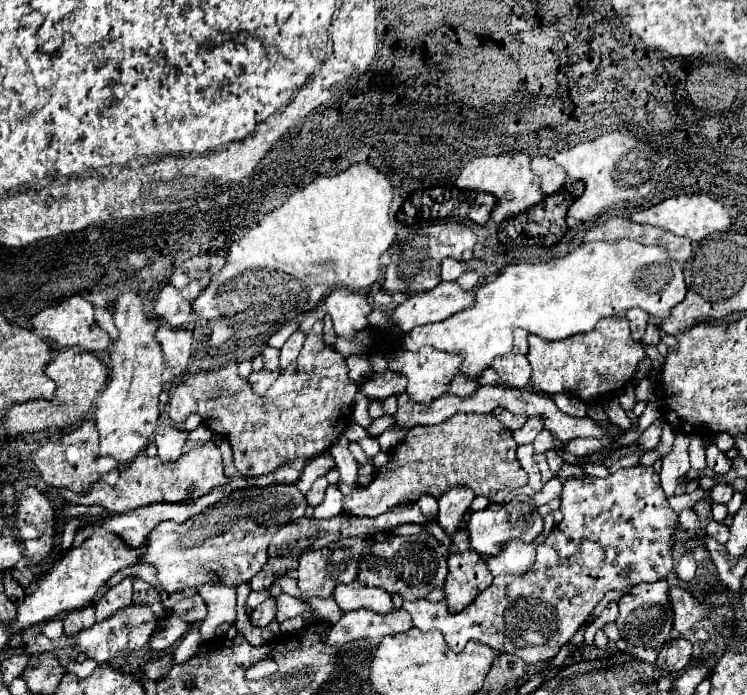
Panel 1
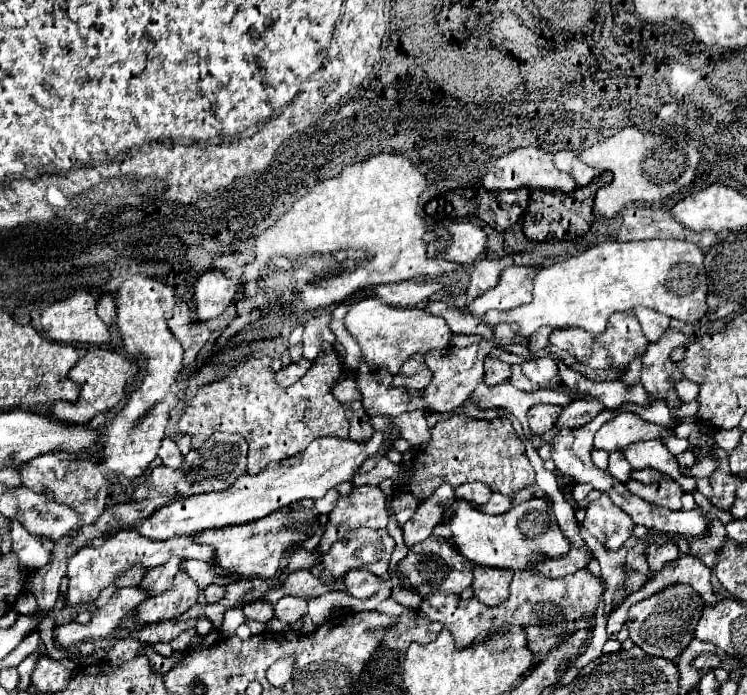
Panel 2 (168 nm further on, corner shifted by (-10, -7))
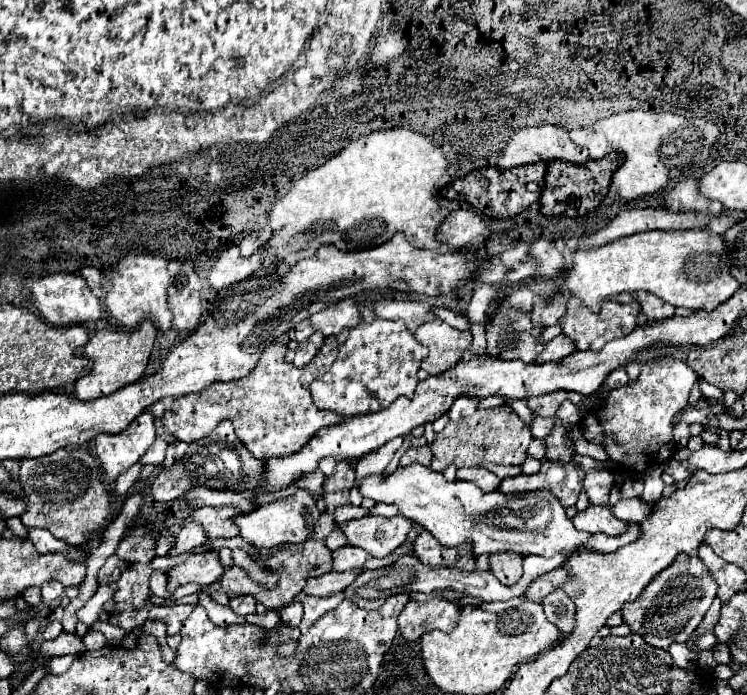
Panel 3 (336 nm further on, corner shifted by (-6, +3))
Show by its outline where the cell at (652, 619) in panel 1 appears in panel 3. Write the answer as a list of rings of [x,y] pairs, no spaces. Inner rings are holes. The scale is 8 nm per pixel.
[[[680,554],[666,572],[660,572],[638,596],[638,600],[626,602],[620,610],[624,622],[630,626],[632,634],[642,636],[654,648],[670,648],[676,642],[686,642],[698,624],[702,622],[706,610],[716,596],[716,582],[712,580],[708,568],[698,556]]]

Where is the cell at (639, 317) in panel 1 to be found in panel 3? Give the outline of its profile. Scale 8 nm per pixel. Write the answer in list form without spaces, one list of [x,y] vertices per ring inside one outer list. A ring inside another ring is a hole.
[[[638,292],[636,294],[636,300],[640,302],[642,306],[642,312],[646,314],[646,318],[650,322],[658,322],[658,320],[664,320],[664,318],[672,318],[674,316],[674,308],[666,302],[662,302],[658,296],[654,294],[648,294],[648,292]]]

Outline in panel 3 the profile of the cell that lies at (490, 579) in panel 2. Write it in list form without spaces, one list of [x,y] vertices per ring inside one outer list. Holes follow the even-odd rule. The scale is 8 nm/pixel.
[[[502,552],[490,556],[490,572],[504,584],[512,586],[522,576],[522,556],[514,552]]]

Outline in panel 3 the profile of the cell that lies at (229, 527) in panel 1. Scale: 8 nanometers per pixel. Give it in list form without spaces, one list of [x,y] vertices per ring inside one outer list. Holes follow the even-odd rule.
[[[302,488],[292,496],[286,496],[286,498],[280,498],[276,502],[270,502],[266,506],[260,506],[254,512],[236,516],[234,524],[238,526],[240,536],[248,544],[252,544],[256,548],[272,548],[272,546],[278,546],[278,544],[284,544],[284,542],[306,540],[306,536],[312,532],[318,516],[320,516],[320,510],[316,508],[316,500],[312,498],[312,494],[308,490]]]

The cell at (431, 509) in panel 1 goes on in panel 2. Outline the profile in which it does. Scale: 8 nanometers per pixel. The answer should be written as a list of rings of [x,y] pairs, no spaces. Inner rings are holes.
[[[444,482],[418,506],[414,516],[402,526],[404,542],[408,548],[424,542],[432,534],[432,530],[440,524],[442,512],[452,505],[454,498],[454,488],[448,482]]]

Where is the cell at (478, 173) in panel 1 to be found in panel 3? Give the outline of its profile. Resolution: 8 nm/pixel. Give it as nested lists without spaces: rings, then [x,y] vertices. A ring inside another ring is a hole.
[[[552,124],[528,126],[518,130],[508,140],[496,168],[508,170],[522,164],[550,160],[570,160],[570,164],[586,164],[588,152],[576,148],[568,138],[568,130],[564,128],[556,128]]]

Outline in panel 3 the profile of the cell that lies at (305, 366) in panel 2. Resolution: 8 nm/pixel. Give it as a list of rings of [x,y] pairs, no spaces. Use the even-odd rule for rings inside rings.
[[[314,332],[306,342],[302,342],[298,348],[296,348],[296,356],[294,356],[294,366],[306,366],[314,356],[316,356],[316,352],[320,350],[320,346],[322,346],[322,342],[324,342],[324,336],[322,334],[318,334],[318,332]]]

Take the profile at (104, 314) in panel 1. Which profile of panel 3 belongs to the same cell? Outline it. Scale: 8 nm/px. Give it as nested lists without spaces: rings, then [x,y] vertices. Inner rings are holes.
[[[84,268],[84,270],[82,270],[82,276],[84,276],[84,280],[88,282],[90,290],[96,290],[96,288],[100,286],[100,282],[102,282],[102,274],[100,274],[100,270],[96,270],[96,268]]]

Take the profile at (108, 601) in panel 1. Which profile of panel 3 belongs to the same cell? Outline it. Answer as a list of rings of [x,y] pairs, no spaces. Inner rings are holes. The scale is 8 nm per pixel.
[[[186,526],[182,528],[182,532],[176,536],[176,542],[174,542],[174,548],[168,552],[168,558],[170,560],[176,560],[178,556],[190,552],[192,548],[198,548],[206,542],[206,536],[204,536],[204,530],[200,526]]]

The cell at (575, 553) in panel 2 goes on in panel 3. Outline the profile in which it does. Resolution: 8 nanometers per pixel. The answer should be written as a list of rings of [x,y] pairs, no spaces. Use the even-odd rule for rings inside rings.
[[[632,524],[626,534],[616,536],[616,538],[606,536],[606,534],[594,534],[594,536],[590,538],[590,544],[586,544],[586,548],[582,548],[582,550],[602,552],[602,554],[606,554],[606,552],[616,552],[618,548],[630,544],[630,542],[636,540],[636,538],[638,538],[638,524]]]

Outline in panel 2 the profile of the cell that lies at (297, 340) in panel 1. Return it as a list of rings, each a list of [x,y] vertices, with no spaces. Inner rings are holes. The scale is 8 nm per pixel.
[[[326,312],[326,314],[320,314],[320,316],[312,318],[308,324],[304,324],[304,340],[302,340],[304,358],[314,360],[318,356],[318,352],[320,352],[322,342],[334,344],[336,336],[330,330],[330,320],[332,320],[332,314]]]

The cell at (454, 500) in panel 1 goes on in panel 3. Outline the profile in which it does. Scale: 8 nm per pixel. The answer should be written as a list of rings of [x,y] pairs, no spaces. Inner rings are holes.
[[[462,468],[456,472],[456,478],[478,484],[484,492],[494,492],[498,488],[498,482],[500,482],[500,478],[486,468]]]

